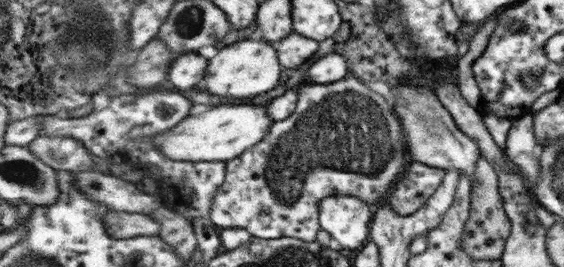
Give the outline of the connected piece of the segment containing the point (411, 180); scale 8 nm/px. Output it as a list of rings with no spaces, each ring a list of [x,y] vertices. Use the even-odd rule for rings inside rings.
[[[418,162],[410,164],[408,172],[398,181],[394,193],[388,198],[391,210],[401,216],[410,215],[433,196],[444,175],[445,169],[442,168],[433,168]]]

